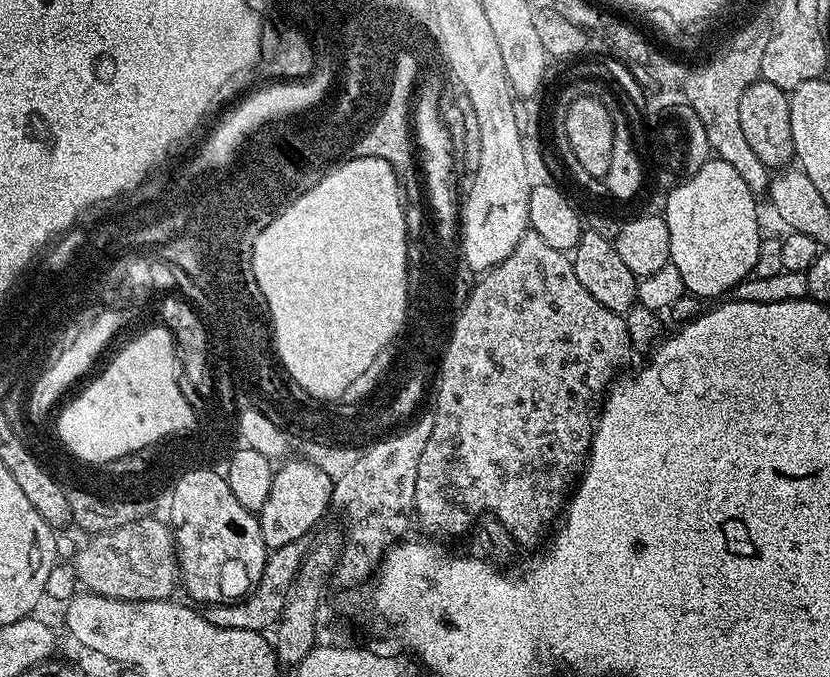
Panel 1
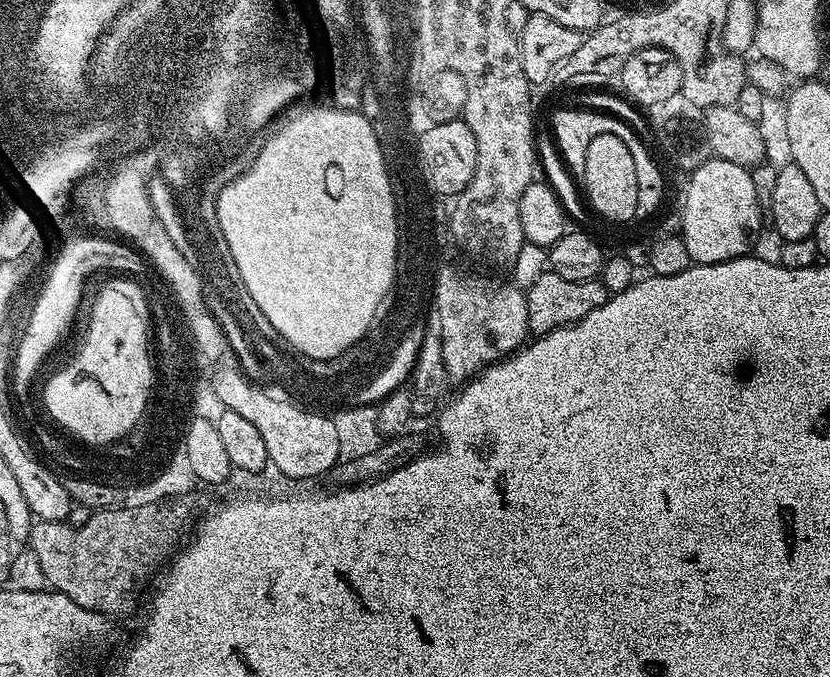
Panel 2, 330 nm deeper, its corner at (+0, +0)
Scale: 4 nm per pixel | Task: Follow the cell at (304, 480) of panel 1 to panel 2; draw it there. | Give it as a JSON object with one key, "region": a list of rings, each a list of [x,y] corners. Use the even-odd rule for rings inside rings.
{"region":[[[221,363],[211,373],[212,392],[221,405],[221,409],[242,414],[247,418],[266,441],[266,454],[271,467],[277,468],[284,476],[292,480],[304,480],[300,482],[312,482],[315,476],[331,473],[333,456],[336,455],[335,440],[339,437],[337,431],[331,430],[332,424],[324,420],[316,419],[316,416],[306,416],[303,413],[295,413],[295,408],[287,404],[281,405],[272,393],[270,397],[265,391],[261,391],[256,382],[248,379],[235,363]]]}

